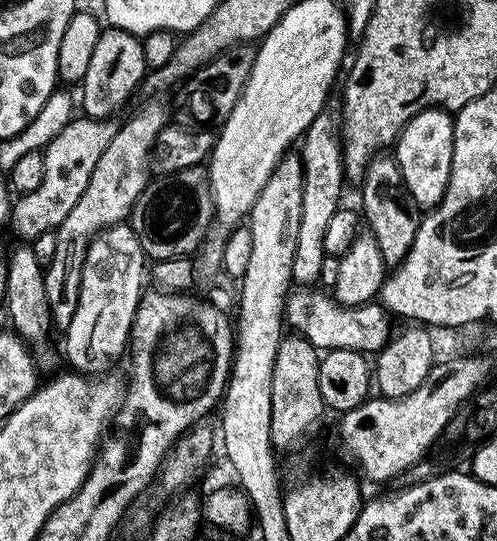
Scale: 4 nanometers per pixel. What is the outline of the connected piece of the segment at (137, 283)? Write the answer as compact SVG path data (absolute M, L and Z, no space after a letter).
M121 222L92 237L84 255L78 306L64 336L62 356L81 374L100 374L129 347L132 323L146 284L146 257L131 223Z

